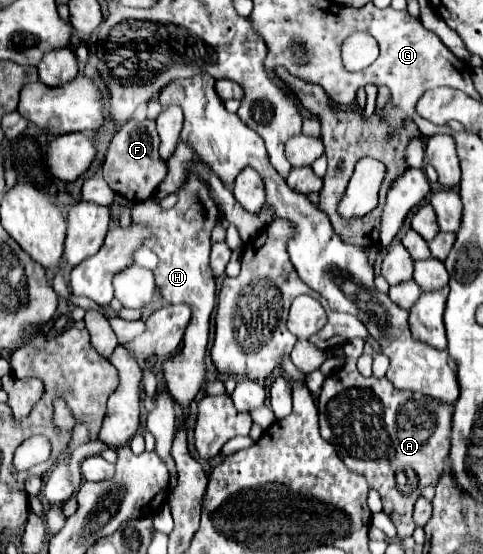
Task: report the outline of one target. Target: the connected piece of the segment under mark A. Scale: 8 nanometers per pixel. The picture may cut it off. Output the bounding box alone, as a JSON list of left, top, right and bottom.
[318,360,452,538]

